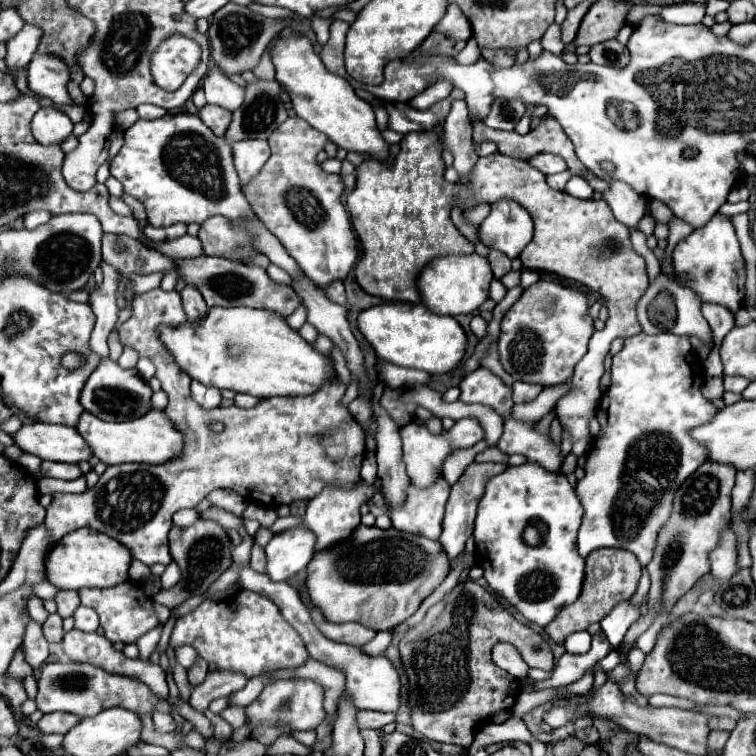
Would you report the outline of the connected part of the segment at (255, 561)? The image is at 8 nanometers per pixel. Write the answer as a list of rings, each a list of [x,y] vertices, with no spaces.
[[[252,546],[252,562],[250,562],[252,570],[260,572],[260,574],[266,574],[266,556],[264,556],[264,550],[260,546]]]

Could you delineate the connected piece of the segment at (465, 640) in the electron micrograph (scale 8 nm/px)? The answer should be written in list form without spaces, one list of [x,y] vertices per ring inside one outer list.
[[[472,580],[458,582],[444,598],[444,610],[436,622],[432,626],[408,628],[400,640],[400,658],[410,686],[408,704],[412,726],[424,738],[468,749],[480,722],[498,710],[512,708],[520,692],[518,682],[492,662],[490,650],[494,644],[510,642],[529,667],[553,670],[554,657],[548,642],[506,612],[486,588]]]

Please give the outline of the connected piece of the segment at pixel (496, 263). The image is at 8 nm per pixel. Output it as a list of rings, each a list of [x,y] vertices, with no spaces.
[[[490,248],[488,252],[488,262],[492,266],[492,272],[494,272],[494,278],[502,278],[504,274],[510,272],[510,258],[506,258],[506,254]]]

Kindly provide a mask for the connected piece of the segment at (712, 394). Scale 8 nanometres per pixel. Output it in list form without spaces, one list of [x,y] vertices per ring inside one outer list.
[[[710,376],[710,378],[706,378],[706,382],[704,382],[704,386],[702,386],[702,394],[706,394],[708,400],[722,398],[722,392],[724,392],[722,378],[718,378],[718,376]]]

